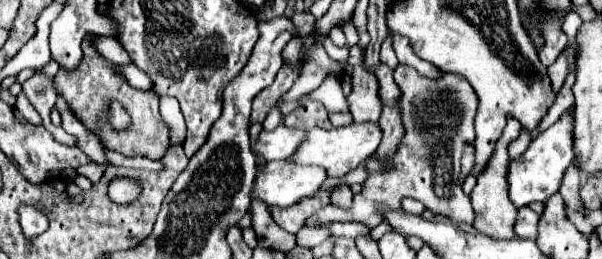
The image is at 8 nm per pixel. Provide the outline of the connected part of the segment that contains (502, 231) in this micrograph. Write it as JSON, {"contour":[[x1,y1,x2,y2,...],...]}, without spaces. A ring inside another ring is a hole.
{"contour":[[509,118,503,136,497,142,495,154,491,156,491,160,489,160,487,168,483,170,483,174,477,178,477,186,471,192,471,204,473,204,473,210,475,210,473,228,477,232,489,236,489,238,495,238,495,240,515,240,517,238,517,234,513,230,513,226,515,226,515,208,513,208,513,204,509,204,509,196,505,196,505,168,509,164,507,144,519,136,519,130,521,130,521,124,515,118]]}

